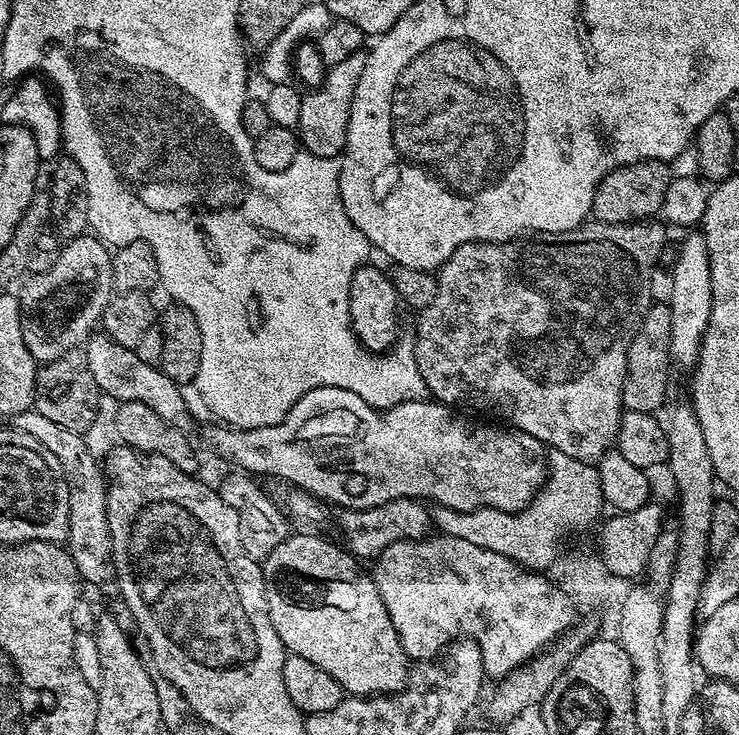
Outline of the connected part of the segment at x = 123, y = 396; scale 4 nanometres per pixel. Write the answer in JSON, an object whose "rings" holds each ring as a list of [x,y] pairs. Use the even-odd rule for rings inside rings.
{"rings":[[[93,333],[84,344],[87,366],[94,378],[97,389],[103,395],[110,395],[118,402],[138,401],[154,410],[158,418],[162,418],[170,426],[188,430],[192,424],[192,416],[188,413],[188,404],[184,401],[181,385],[178,385],[160,371],[159,367],[148,364],[138,358],[135,349],[122,347],[105,333]]]}

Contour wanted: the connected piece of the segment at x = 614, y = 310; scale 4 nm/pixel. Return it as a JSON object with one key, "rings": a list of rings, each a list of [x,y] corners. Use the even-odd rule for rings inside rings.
{"rings":[[[649,218],[638,220],[634,224],[607,224],[593,219],[565,232],[537,232],[495,244],[477,242],[458,246],[458,250],[454,250],[448,261],[438,270],[438,294],[434,302],[430,302],[430,306],[426,306],[419,313],[416,340],[414,339],[412,344],[416,365],[429,393],[439,403],[449,406],[464,406],[460,404],[468,403],[473,408],[473,413],[485,412],[488,415],[485,417],[495,418],[518,432],[530,434],[545,446],[551,445],[555,451],[570,458],[585,462],[599,461],[600,457],[615,445],[616,435],[620,433],[620,418],[625,411],[622,390],[630,342],[654,303],[651,296],[651,272],[657,267],[659,260],[656,259],[668,240],[667,230],[658,221],[660,220]]]}

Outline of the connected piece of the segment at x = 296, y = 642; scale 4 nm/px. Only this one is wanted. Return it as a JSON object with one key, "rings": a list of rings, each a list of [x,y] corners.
{"rings":[[[289,534],[263,560],[262,567],[270,622],[284,644],[285,653],[306,658],[326,670],[348,696],[386,696],[404,689],[410,679],[408,655],[390,622],[375,579],[360,569],[361,561],[347,547],[340,545],[339,548],[320,536]]]}

